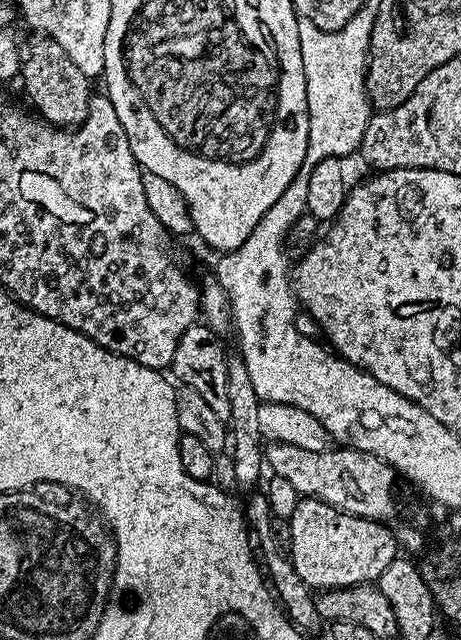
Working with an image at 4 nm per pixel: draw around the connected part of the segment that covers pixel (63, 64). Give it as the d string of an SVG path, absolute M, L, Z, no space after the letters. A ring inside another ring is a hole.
M52 42L48 54L32 54L23 59L22 79L24 90L33 102L35 113L52 126L75 128L83 124L88 115L90 100L94 93L90 88L90 79L66 56L66 48L62 44Z

